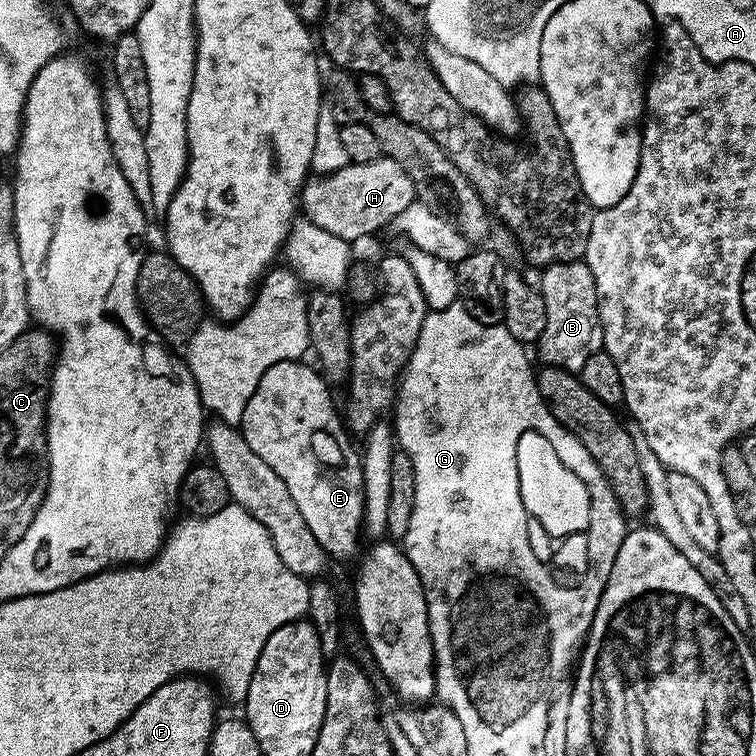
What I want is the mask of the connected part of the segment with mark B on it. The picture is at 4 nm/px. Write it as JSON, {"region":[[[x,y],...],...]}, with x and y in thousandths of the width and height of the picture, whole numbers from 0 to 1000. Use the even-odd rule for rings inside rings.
{"region":[[[771,344],[728,349],[718,356],[712,380],[722,399],[722,437],[712,451],[714,481],[726,487],[747,487],[765,495],[775,484],[780,468],[799,459],[799,433],[794,425],[794,390],[786,378],[786,362]]]}

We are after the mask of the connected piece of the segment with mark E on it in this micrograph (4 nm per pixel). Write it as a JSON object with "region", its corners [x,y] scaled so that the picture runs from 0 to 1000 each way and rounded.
{"region":[[[397,476],[368,479],[347,495],[347,505],[341,505],[341,516],[331,521],[331,532],[325,532],[325,542],[320,542],[320,553],[315,562],[317,573],[325,579],[325,590],[378,638],[378,648],[384,648],[384,659],[389,659],[389,669],[394,669],[399,685],[405,685],[405,696],[410,696],[410,706],[421,712],[426,728],[439,739],[460,741],[476,725],[479,716],[479,689],[481,685],[481,615],[478,599],[466,589],[456,557],[444,546],[444,534],[439,530],[440,515],[417,485],[402,481]]]}

